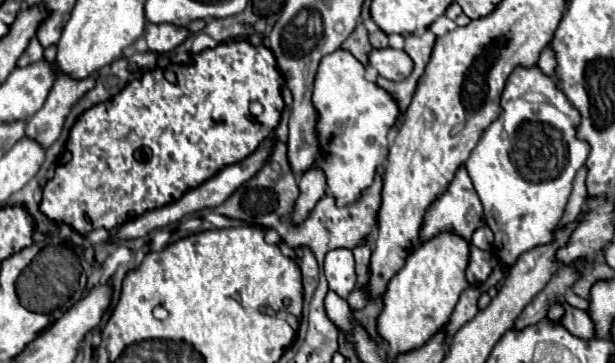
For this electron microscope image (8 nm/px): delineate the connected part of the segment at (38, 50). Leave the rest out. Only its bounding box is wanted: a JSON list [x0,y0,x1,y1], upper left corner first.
[18,36,44,66]

